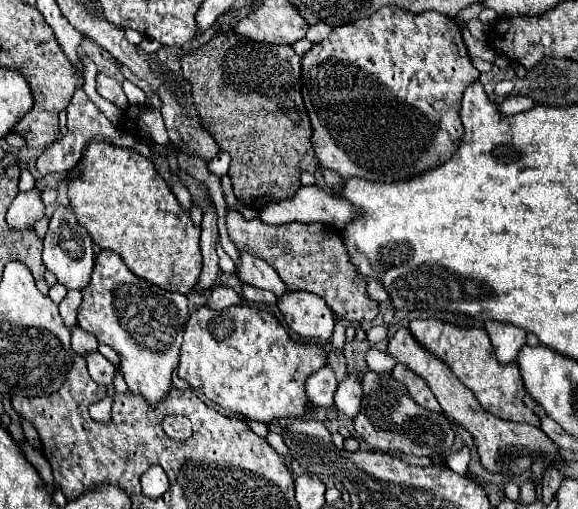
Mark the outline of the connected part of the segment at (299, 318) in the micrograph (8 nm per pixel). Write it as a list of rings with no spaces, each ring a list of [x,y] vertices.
[[[289,292],[277,302],[277,306],[289,322],[289,328],[301,338],[315,338],[323,344],[331,340],[335,316],[319,296],[307,292]]]

